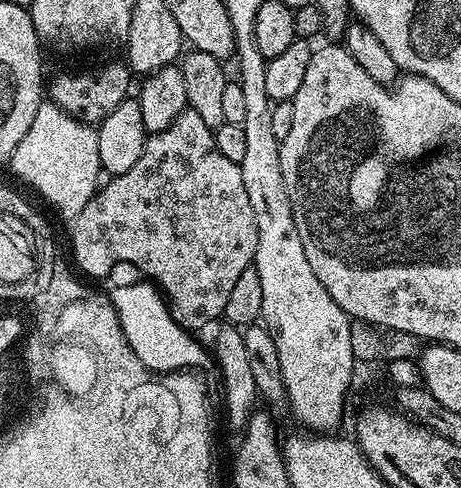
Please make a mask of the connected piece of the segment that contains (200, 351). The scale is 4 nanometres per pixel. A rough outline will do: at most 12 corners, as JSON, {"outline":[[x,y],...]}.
{"outline":[[148,281],[108,298],[129,347],[159,373],[214,375],[211,354]]}

